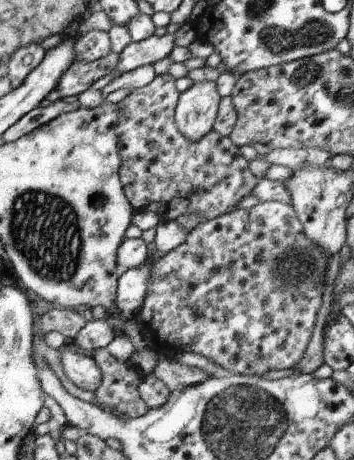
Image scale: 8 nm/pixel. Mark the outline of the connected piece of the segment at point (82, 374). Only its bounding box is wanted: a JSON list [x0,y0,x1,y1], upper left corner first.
[61,343,102,393]

